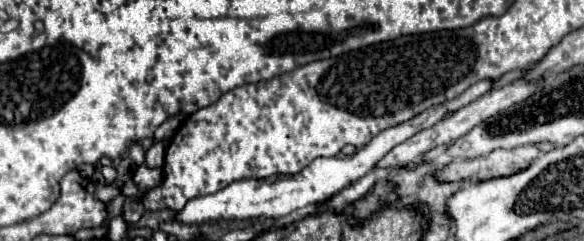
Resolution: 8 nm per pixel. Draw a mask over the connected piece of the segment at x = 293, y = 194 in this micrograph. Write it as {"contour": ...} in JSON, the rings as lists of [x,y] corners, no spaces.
{"contour":[[[479,80],[477,84],[473,84],[473,88],[467,88],[455,100],[449,100],[445,104],[437,104],[433,108],[427,108],[425,112],[421,112],[421,116],[415,116],[413,120],[407,120],[405,124],[397,124],[393,128],[387,128],[387,130],[379,132],[367,146],[363,146],[361,150],[357,150],[351,156],[317,158],[309,166],[305,166],[301,172],[291,174],[291,176],[275,176],[275,178],[265,178],[265,180],[257,180],[257,178],[237,180],[237,182],[229,184],[227,188],[223,188],[221,192],[217,192],[213,196],[199,196],[195,200],[189,200],[187,206],[183,208],[183,212],[177,214],[177,220],[185,222],[185,224],[201,224],[201,222],[219,220],[219,218],[225,218],[225,220],[245,220],[245,218],[257,218],[257,216],[267,216],[267,218],[275,218],[277,220],[277,218],[283,218],[283,216],[287,216],[287,214],[291,214],[291,212],[295,212],[299,208],[305,208],[307,204],[323,202],[325,198],[341,192],[349,184],[357,182],[359,178],[363,178],[365,174],[375,170],[377,160],[381,160],[381,156],[385,156],[397,144],[409,140],[411,136],[415,136],[417,132],[421,132],[425,128],[431,128],[433,124],[437,124],[447,114],[457,112],[463,106],[467,106],[469,102],[473,102],[479,96],[487,94],[493,88],[493,82],[495,80]]]}

